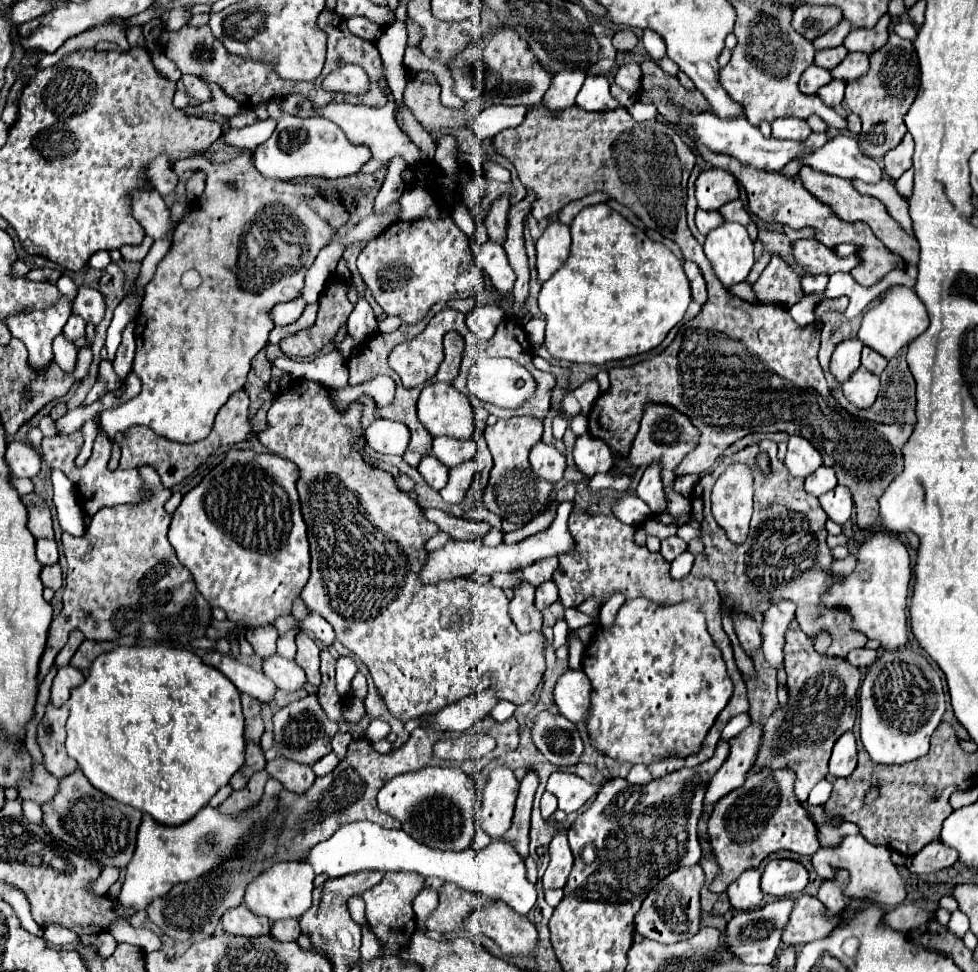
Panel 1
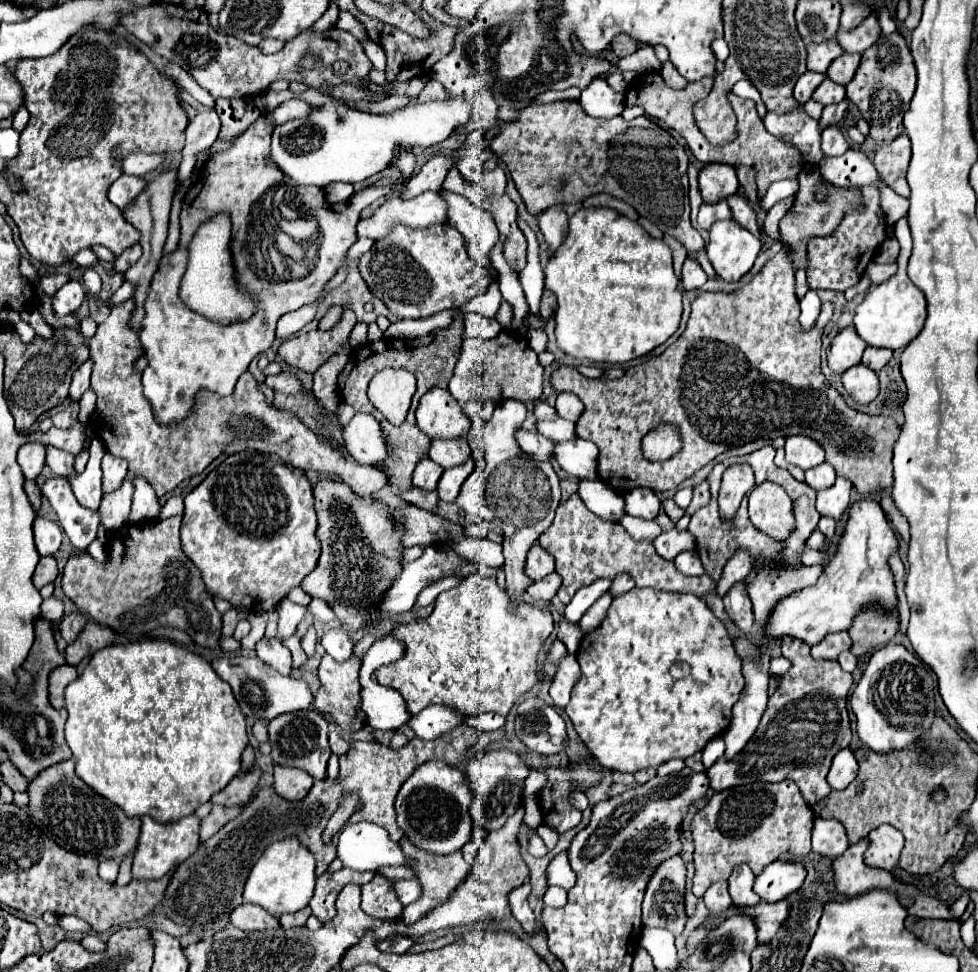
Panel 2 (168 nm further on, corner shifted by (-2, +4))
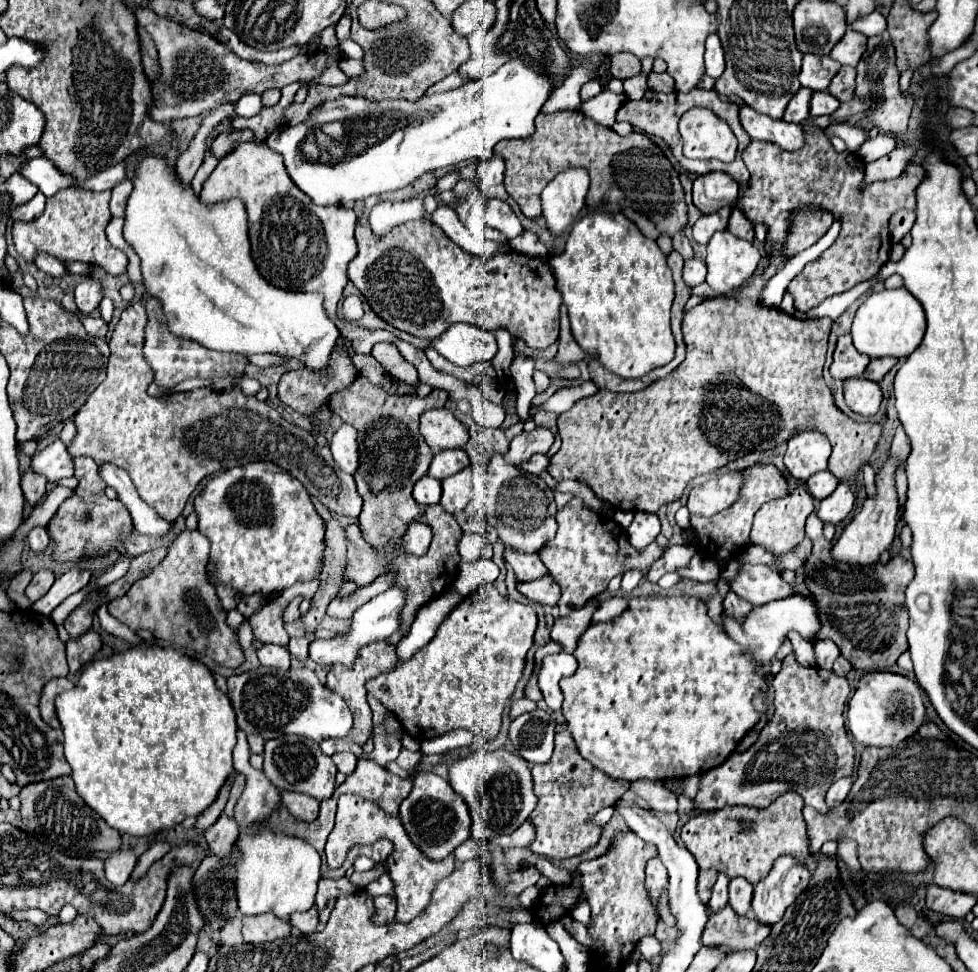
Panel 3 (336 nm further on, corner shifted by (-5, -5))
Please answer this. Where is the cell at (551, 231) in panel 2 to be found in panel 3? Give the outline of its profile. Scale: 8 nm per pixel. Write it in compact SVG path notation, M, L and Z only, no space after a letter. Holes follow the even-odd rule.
M571 168L561 172L541 192L541 206L547 226L553 234L561 234L571 226L585 206L585 194L589 190L589 174L583 168Z

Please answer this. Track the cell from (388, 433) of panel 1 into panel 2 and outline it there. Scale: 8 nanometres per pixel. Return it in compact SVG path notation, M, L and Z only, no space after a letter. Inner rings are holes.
M356 413L354 419L344 427L342 437L344 437L344 447L362 465L384 461L384 457L388 455L382 427L368 413Z

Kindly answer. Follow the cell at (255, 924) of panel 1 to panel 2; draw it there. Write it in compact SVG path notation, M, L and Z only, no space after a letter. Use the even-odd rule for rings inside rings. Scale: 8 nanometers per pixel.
M250 903L238 905L230 915L230 923L242 931L264 931L264 929L272 929L280 925L274 915Z

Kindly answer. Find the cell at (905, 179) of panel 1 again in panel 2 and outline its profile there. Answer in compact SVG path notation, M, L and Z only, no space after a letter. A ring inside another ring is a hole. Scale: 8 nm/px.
M902 217L896 223L896 239L902 247L900 257L898 257L898 271L892 275L888 281L872 287L866 295L866 299L856 307L856 317L854 317L854 327L858 335L872 347L886 347L886 349L900 349L906 347L924 327L926 321L926 299L924 293L910 281L906 275L908 259L910 259L910 249L912 249L912 237L910 237L910 227L908 219Z

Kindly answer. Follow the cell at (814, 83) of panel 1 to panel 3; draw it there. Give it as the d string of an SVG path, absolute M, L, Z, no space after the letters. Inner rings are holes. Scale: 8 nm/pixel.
M799 88L797 94L789 100L789 104L783 112L783 120L795 122L795 124L805 120L809 116L809 98L811 98L811 94L813 92L809 88Z

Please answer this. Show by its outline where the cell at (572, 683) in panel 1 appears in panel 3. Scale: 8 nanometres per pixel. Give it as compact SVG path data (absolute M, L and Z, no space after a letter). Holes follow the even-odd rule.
M561 650L559 654L549 654L543 658L543 666L539 670L539 688L543 692L543 700L545 704L559 712L561 710L561 688L559 688L559 680L565 676L573 676L573 672L577 670L577 660L573 658L573 654Z

